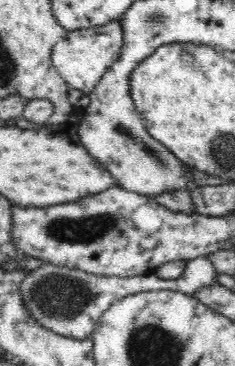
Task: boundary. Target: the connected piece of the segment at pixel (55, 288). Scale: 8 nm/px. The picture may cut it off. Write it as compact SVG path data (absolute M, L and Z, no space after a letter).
M207 256L187 260L182 276L172 280L164 280L155 272L146 275L128 276L102 276L88 274L82 270L68 270L44 262L41 267L28 271L28 276L20 282L20 295L24 307L38 321L38 324L54 331L56 334L72 338L84 339L94 332L98 319L118 300L138 292L148 291L180 291L188 295L194 294L202 287L216 285L217 270Z

